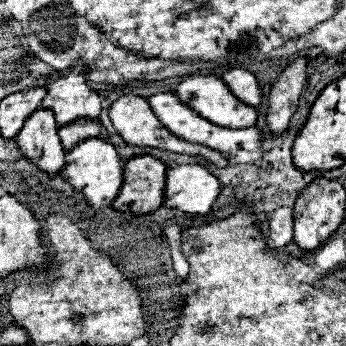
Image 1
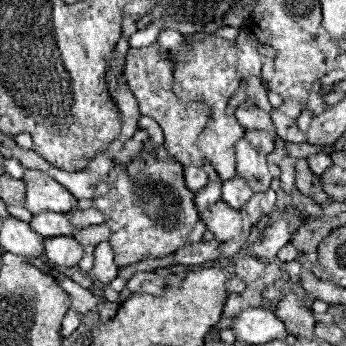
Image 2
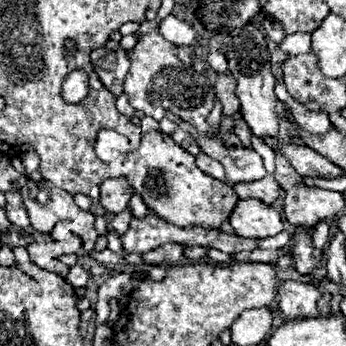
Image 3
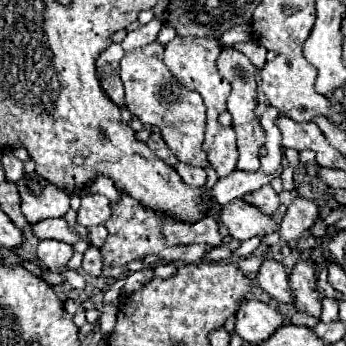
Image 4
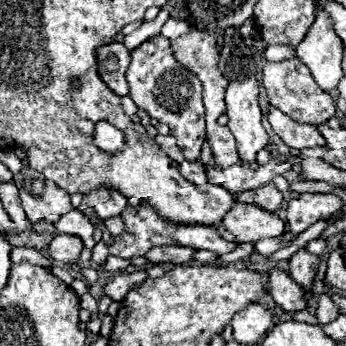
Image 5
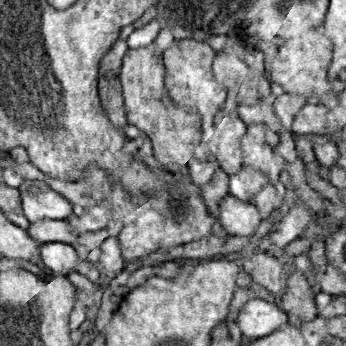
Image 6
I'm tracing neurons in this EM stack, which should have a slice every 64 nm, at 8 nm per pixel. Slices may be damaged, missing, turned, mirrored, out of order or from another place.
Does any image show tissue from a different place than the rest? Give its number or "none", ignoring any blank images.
1

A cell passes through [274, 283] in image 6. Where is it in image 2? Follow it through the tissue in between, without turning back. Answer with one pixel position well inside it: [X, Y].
[252, 270]

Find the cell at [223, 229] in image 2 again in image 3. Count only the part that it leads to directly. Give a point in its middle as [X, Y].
[252, 219]

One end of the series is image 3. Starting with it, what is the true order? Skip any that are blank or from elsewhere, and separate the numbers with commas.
3, 5, 4, 6, 2

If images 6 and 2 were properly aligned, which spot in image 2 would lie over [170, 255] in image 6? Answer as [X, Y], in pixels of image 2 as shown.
[162, 261]

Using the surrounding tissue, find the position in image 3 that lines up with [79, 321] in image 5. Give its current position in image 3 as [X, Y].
[77, 315]

